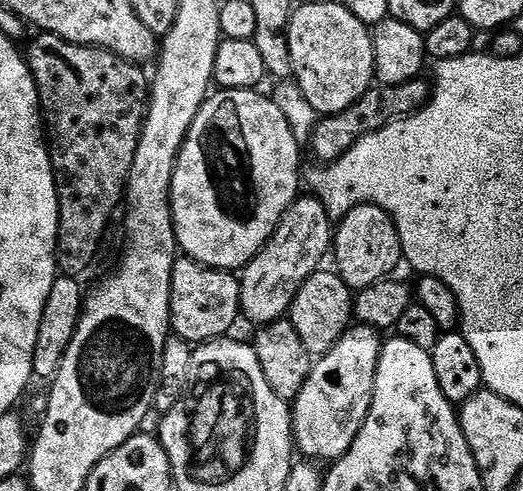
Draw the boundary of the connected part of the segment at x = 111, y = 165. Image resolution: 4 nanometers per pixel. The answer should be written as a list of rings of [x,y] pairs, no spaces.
[[[47,32],[35,36],[26,49],[26,61],[40,94],[58,183],[58,266],[67,277],[79,279],[91,268],[108,221],[125,197],[128,173],[148,113],[150,78],[144,75],[143,65],[128,62],[110,50],[79,46]]]

